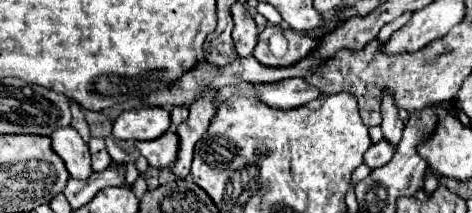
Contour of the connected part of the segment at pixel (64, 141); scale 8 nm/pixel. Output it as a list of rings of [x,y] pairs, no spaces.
[[[71,126],[61,128],[59,132],[51,134],[51,146],[65,162],[71,178],[87,180],[93,174],[89,146],[83,142],[83,138]]]

